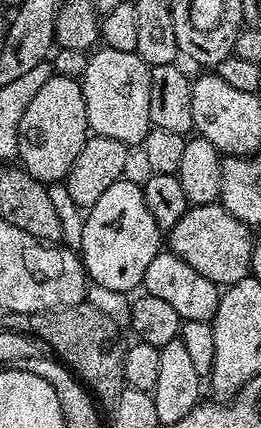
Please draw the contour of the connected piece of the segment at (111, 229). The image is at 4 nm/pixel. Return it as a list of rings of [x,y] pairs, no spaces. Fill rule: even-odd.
[[[130,179],[112,182],[112,186],[108,186],[104,195],[85,213],[80,249],[86,275],[93,283],[127,294],[141,285],[152,258],[156,258],[164,244],[163,229],[159,228],[156,218],[152,218],[148,202],[144,202],[142,184]]]

